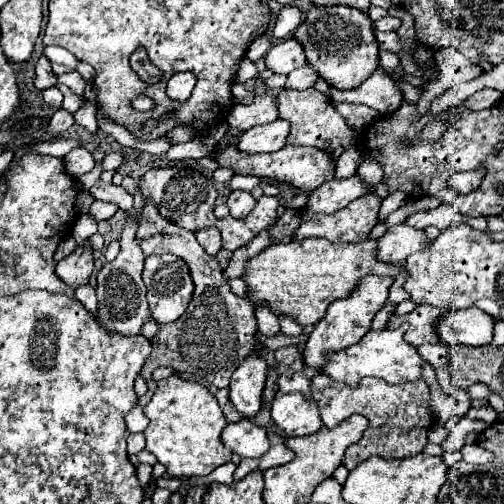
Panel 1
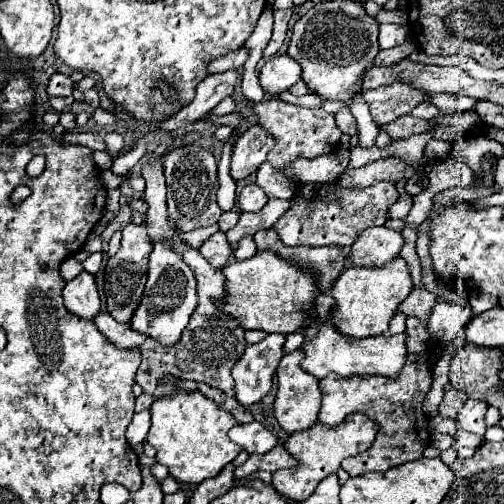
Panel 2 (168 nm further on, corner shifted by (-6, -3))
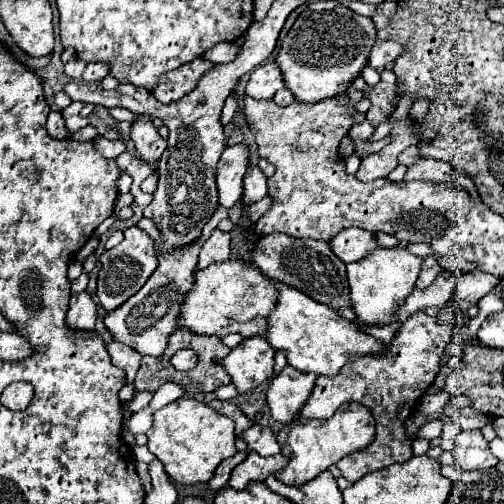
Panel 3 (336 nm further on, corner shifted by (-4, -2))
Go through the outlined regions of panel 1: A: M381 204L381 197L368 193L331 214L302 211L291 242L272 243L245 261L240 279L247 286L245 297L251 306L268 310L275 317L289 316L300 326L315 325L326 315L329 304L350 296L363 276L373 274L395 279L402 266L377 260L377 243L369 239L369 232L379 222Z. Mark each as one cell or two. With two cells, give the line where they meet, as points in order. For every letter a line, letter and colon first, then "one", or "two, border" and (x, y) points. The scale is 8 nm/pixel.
A: two, border (368, 238), (355, 242), (332, 242), (313, 236), (292, 240)

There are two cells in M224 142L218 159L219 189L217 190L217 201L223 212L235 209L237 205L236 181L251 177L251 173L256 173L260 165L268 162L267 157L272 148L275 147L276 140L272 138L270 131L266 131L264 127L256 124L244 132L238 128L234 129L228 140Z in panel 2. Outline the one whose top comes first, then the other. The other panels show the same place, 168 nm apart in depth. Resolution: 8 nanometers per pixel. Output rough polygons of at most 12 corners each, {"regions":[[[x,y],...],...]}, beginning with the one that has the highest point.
{"regions":[[[259,124],[232,147],[231,178],[251,177],[275,144]],[[234,129],[224,141],[218,159],[217,201],[221,210],[235,209],[236,182],[230,160],[236,139]]]}

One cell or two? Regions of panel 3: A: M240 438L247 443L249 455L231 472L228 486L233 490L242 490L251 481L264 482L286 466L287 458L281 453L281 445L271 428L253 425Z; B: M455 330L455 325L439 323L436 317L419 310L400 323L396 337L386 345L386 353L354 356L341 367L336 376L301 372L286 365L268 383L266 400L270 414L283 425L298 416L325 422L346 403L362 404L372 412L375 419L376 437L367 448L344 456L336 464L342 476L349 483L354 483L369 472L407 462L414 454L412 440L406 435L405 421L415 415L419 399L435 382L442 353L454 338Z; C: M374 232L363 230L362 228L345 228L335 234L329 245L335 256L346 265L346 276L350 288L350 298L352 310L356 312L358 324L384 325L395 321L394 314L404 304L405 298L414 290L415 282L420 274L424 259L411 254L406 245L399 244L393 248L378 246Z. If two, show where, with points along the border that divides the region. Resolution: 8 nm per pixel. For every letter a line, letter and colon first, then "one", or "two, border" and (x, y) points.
A: two, border (249, 451), (252, 450), (263, 456), (280, 453)
B: two, border (317, 375), (310, 394), (298, 410), (298, 415)
C: two, border (378, 246), (360, 259), (351, 261), (346, 265)

